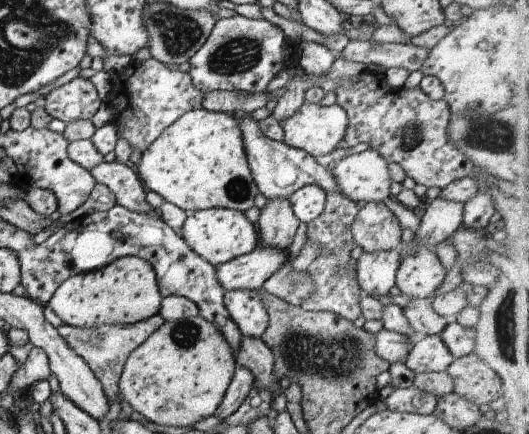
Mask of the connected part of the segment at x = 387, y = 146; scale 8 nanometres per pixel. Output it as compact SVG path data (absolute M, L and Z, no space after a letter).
M368 69L362 70L356 76L337 79L338 85L334 90L336 94L336 105L344 109L348 117L348 126L342 142L338 148L348 149L362 142L369 144L371 149L378 151L388 163L396 163L402 166L408 177L422 184L426 188L438 187L444 190L451 182L464 177L472 177L474 174L474 162L454 146L447 137L448 125L452 114L444 99L434 100L430 98L419 86L408 89L403 87L394 88L386 82L384 75L379 75Z

